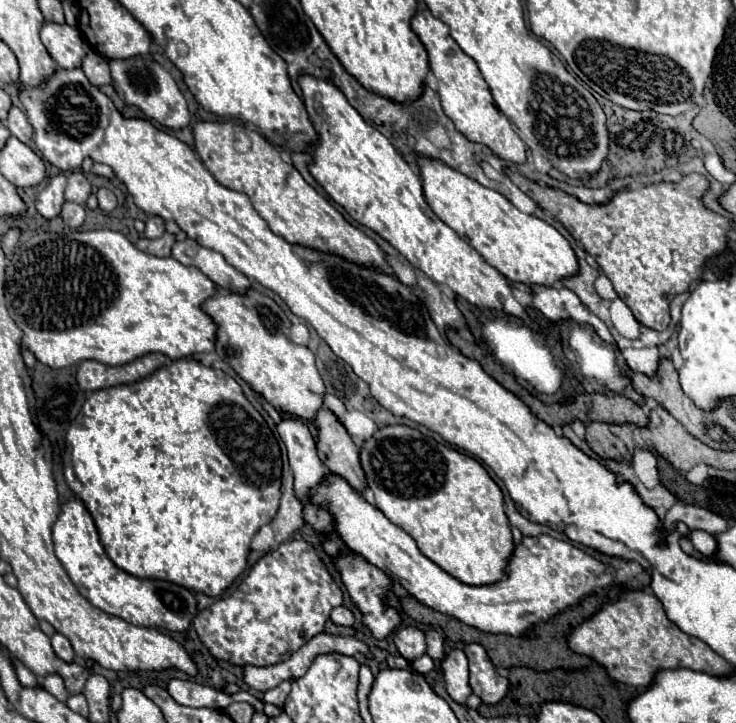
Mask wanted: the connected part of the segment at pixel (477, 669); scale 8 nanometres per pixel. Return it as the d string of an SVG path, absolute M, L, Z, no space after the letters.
M470 643L464 647L464 653L470 663L470 685L474 693L482 699L482 703L502 701L508 693L510 679L496 669L482 645Z

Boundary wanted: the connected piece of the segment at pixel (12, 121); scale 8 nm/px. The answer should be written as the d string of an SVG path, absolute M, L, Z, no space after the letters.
M18 107L10 109L8 119L6 119L6 127L10 129L10 133L14 137L18 137L20 141L24 141L24 143L30 145L34 129L32 129L32 125L30 125L30 121L28 121L28 117L26 117L26 113L22 109L18 109Z

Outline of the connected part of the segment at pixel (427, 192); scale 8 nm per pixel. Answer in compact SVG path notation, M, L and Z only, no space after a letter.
M420 159L424 197L430 209L468 241L488 265L498 269L508 281L524 285L552 287L556 281L578 273L578 257L570 243L546 221L518 211L504 195L482 187L478 181L434 159Z

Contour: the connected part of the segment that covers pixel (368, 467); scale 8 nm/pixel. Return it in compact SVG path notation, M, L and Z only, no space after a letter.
M390 425L380 427L374 437L364 443L360 451L360 463L366 471L368 487L374 493L376 507L394 525L406 531L420 545L420 551L428 559L436 561L436 565L466 585L490 585L506 577L514 541L508 517L504 513L502 491L476 459L430 437L424 437L418 429Z

